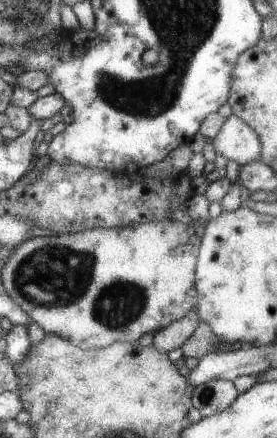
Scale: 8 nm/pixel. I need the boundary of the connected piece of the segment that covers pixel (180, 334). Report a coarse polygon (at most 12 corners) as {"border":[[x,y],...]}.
{"border":[[198,312],[155,331],[152,345],[167,354],[194,333]]}

